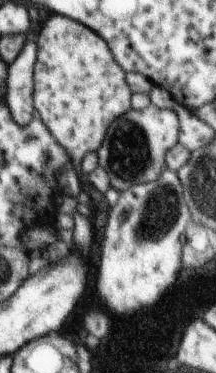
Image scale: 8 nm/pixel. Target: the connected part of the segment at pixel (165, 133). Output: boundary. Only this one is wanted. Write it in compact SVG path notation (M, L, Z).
M153 104L141 110L131 108L127 113L123 113L123 117L119 117L119 121L113 121L109 125L107 137L103 139L103 145L101 145L99 151L96 151L99 160L98 165L107 172L110 187L120 193L128 193L128 189L131 189L133 185L157 181L159 175L168 170L167 151L171 151L177 144L179 144L179 119L176 109L161 109Z

